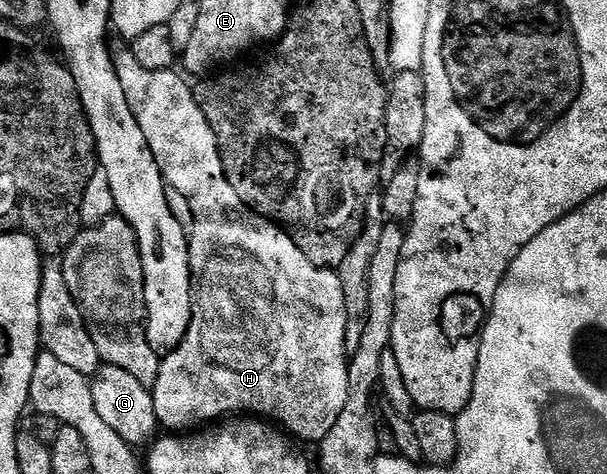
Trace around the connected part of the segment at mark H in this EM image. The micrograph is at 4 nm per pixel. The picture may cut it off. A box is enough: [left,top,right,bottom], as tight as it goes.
[112,44,350,443]

